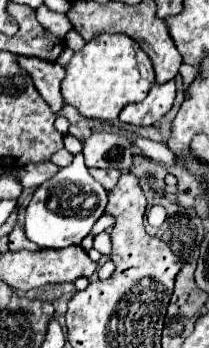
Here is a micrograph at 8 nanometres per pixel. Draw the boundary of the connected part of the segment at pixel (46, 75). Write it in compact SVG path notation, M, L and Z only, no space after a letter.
M16 56L16 62L32 76L36 90L40 96L48 102L54 114L62 108L64 100L60 94L60 84L66 76L64 68L58 62L46 62L40 58L28 58L28 56Z

